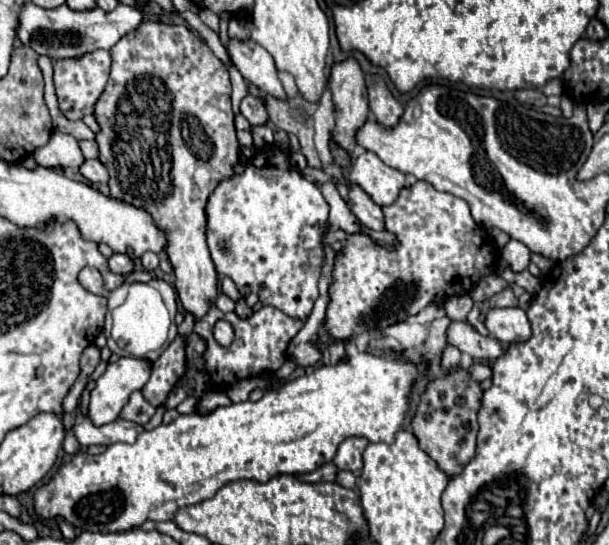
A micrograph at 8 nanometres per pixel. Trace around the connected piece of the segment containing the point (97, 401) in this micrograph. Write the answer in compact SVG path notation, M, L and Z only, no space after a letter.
M123 357L109 363L105 373L97 379L91 391L89 419L95 425L105 425L117 419L129 395L141 389L151 377L151 361L137 357Z

